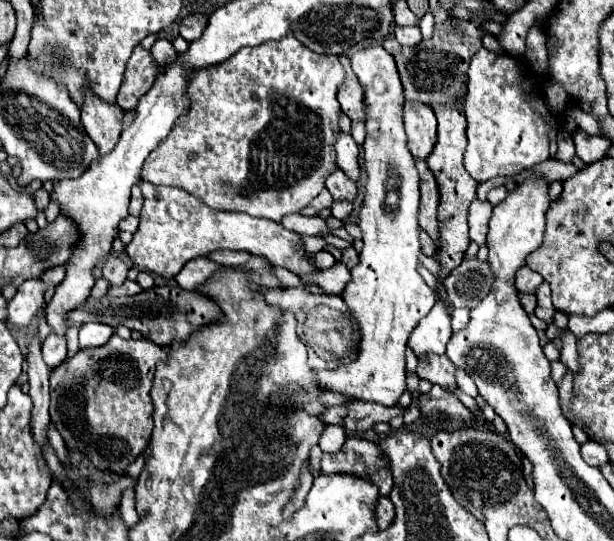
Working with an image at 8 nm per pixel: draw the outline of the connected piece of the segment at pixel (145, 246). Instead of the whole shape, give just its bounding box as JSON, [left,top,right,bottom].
[126,182,314,278]

